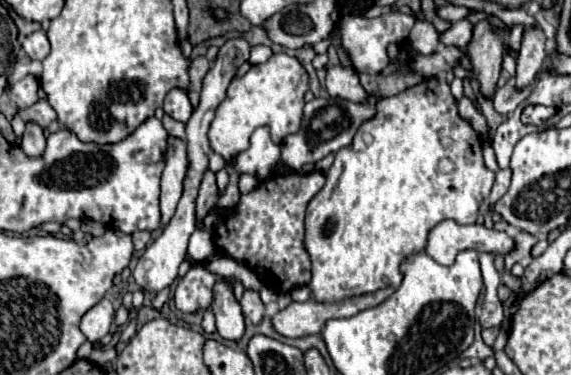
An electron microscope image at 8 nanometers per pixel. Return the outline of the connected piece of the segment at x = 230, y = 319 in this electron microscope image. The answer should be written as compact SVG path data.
M229 280L217 282L213 286L213 314L217 320L217 332L223 340L241 340L245 334L245 320L241 314L241 306L233 296L233 290L229 286Z

